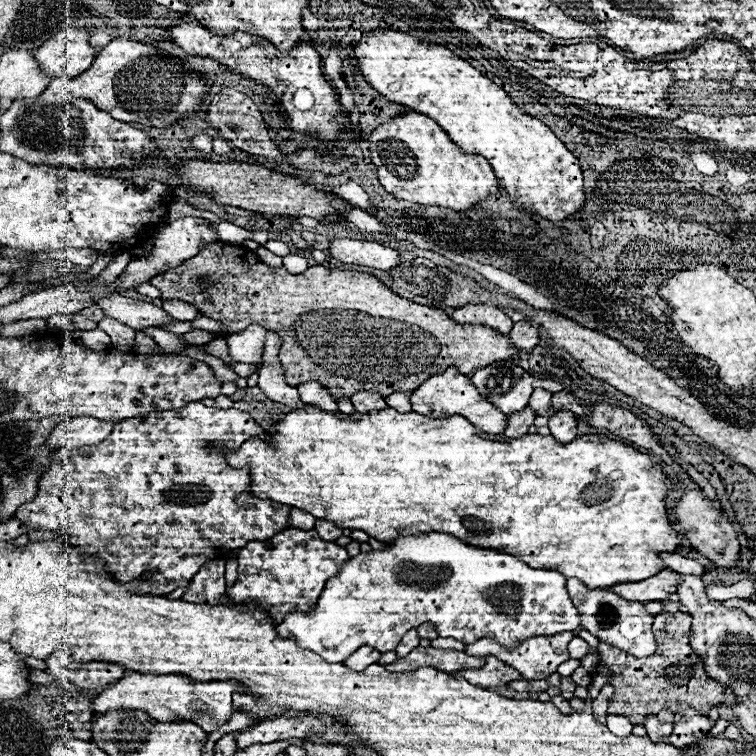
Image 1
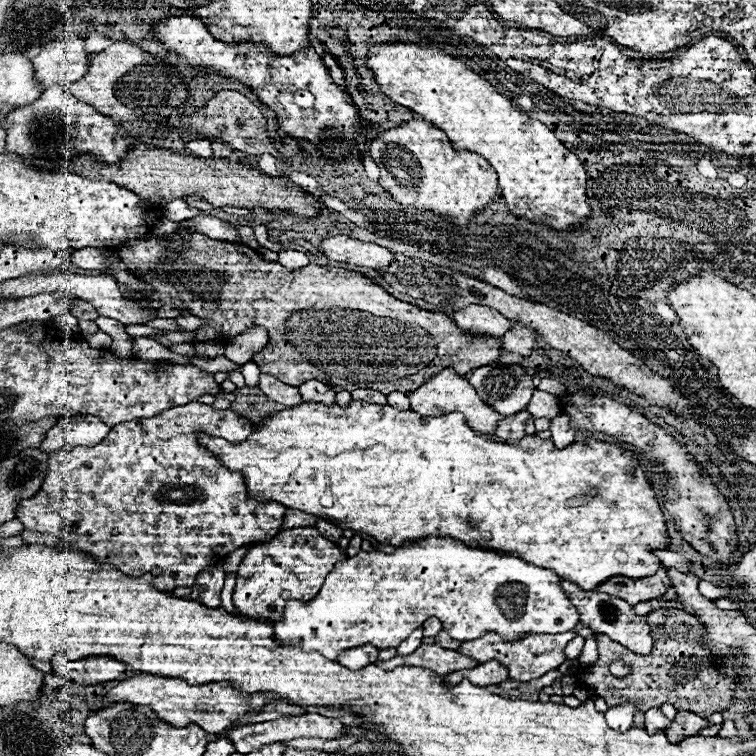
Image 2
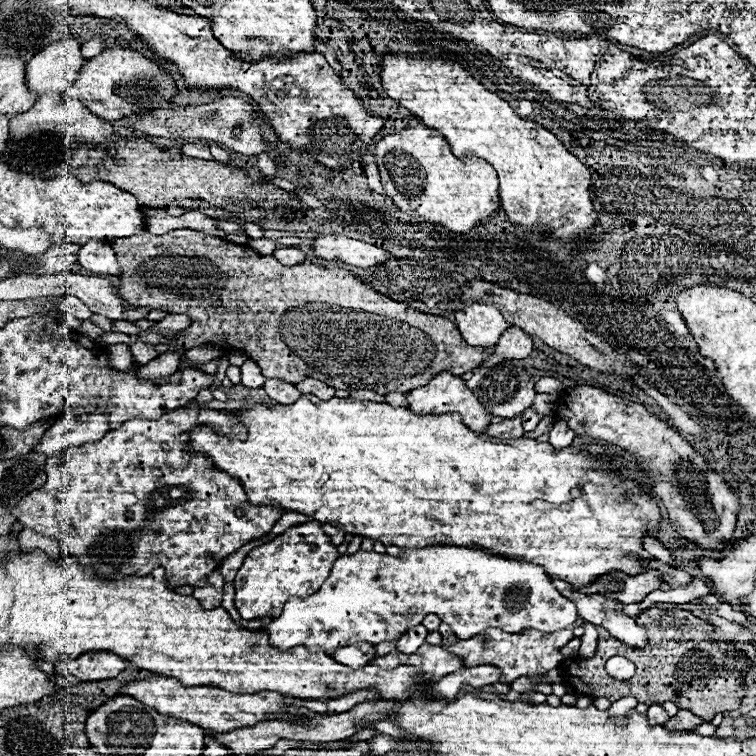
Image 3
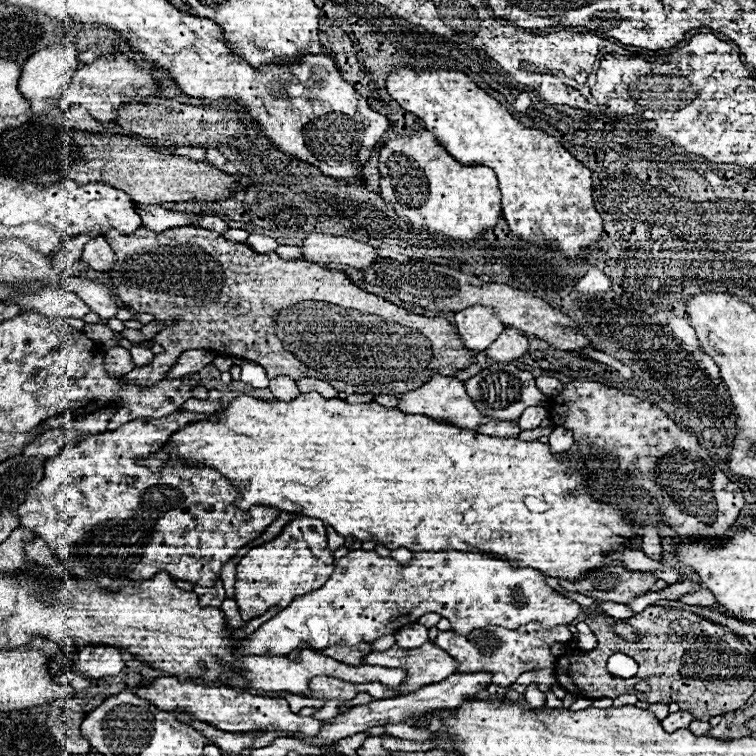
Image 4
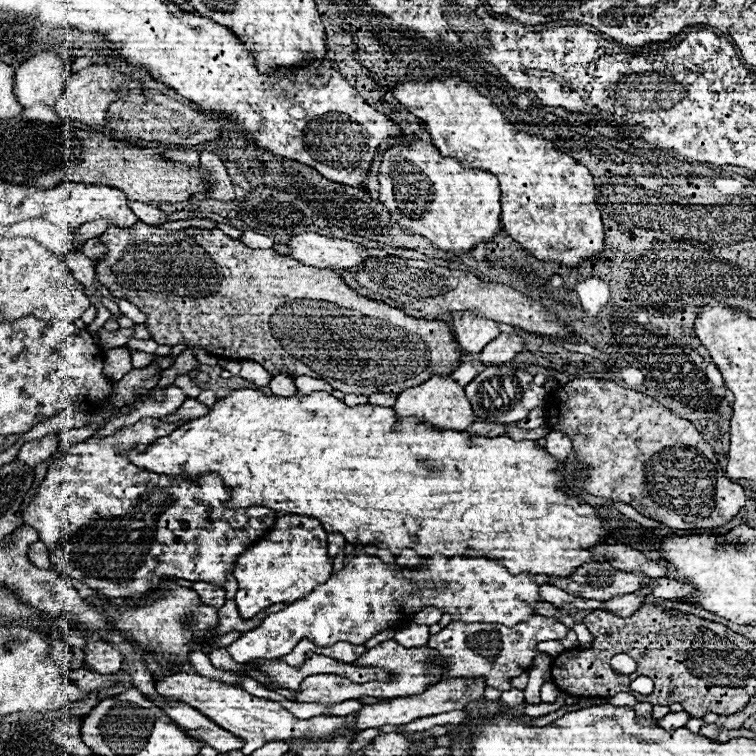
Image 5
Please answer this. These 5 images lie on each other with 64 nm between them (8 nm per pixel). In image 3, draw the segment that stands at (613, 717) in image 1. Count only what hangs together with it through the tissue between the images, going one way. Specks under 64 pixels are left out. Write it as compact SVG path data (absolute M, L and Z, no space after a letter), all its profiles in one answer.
M624 696L624 698L616 700L616 702L612 702L612 706L610 706L612 718L616 718L616 720L622 722L624 716L626 716L632 708L636 708L636 704L638 704L638 700L636 700L634 696Z

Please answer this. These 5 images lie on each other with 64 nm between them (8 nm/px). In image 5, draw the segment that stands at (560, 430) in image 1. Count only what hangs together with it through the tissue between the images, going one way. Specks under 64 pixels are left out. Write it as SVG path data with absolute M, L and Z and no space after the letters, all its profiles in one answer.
M550 432L550 434L546 436L546 446L544 446L544 450L546 450L548 454L552 454L552 456L558 460L558 464L564 464L566 458L568 458L568 454L572 452L570 436L564 436L564 432Z

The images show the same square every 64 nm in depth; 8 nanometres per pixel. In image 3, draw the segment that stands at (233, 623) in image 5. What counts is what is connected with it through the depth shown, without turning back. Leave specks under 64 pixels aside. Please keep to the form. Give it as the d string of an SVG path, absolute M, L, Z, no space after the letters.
M233 582L224 584L224 600L222 600L222 606L228 610L228 614L232 616L232 620L234 620L234 622L240 622L240 620L242 620L242 618L240 618L240 614L238 614L238 610L236 610L236 606L234 606Z

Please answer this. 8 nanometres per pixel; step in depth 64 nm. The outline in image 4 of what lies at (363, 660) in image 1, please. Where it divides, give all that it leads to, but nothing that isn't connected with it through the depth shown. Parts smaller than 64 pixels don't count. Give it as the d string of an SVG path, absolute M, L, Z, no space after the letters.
M334 644L334 646L328 646L324 650L320 650L320 654L326 654L338 662L344 662L344 664L350 664L350 666L360 666L362 664L362 658L370 652L370 644L358 644L358 646L340 646L340 644Z

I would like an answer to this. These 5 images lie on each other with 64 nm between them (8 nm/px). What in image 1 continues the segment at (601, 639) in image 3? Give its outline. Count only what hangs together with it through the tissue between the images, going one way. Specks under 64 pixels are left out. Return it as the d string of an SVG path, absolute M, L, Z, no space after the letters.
M662 612L654 616L654 636L656 636L656 652L648 658L634 658L632 654L620 650L620 648L610 648L606 642L598 642L598 652L602 658L602 664L612 672L610 674L610 684L614 686L614 696L610 698L608 704L608 712L620 712L624 716L628 716L632 720L632 724L640 724L644 722L644 718L648 714L658 714L660 710L672 710L672 712L680 712L680 710L688 710L694 708L700 714L708 714L710 708L716 708L720 704L726 702L726 688L722 682L712 680L706 670L704 670L704 662L702 658L690 648L690 626L692 626L692 616L684 614L684 612Z

